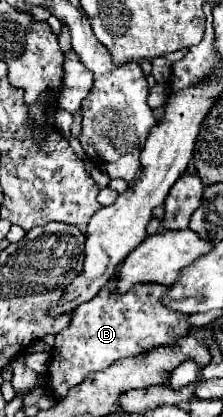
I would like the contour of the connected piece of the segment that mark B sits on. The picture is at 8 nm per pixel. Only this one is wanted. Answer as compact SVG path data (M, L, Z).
M110 277L100 293L74 309L72 325L56 335L52 361L48 367L48 387L54 399L64 399L68 389L80 385L90 373L106 369L118 359L138 357L158 347L172 347L190 331L190 315L172 311L162 303L168 285L136 283L126 293L112 291L116 277Z

